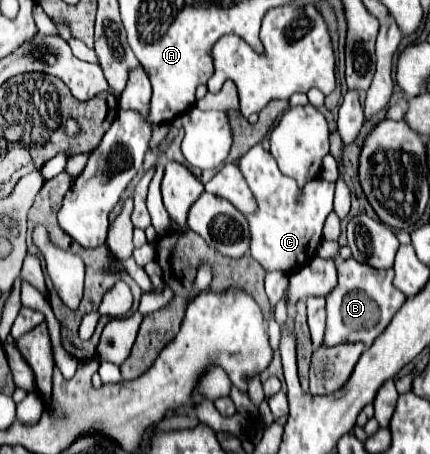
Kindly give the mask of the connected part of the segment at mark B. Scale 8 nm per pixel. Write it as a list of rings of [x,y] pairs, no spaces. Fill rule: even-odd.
[[[347,258],[337,264],[337,274],[339,274],[339,284],[337,288],[327,296],[327,332],[325,332],[325,344],[335,346],[343,342],[363,342],[365,346],[371,346],[373,340],[389,326],[391,318],[395,312],[403,306],[405,294],[397,290],[391,280],[393,280],[393,270],[375,270],[367,264],[357,262],[355,258]]]

